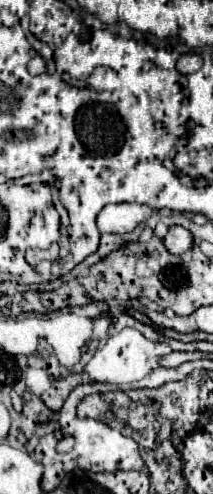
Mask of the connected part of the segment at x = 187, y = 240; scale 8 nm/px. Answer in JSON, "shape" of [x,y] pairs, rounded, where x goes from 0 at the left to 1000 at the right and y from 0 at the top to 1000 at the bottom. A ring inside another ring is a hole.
{"shape":[[[803,457],[793,470],[784,470],[784,478],[765,482],[765,490],[775,490],[775,502],[784,502],[803,514],[831,514],[831,518],[840,518],[840,514],[897,506],[897,498],[906,498],[906,478],[897,478],[887,466],[869,466],[869,462],[850,462],[850,457]]]}

